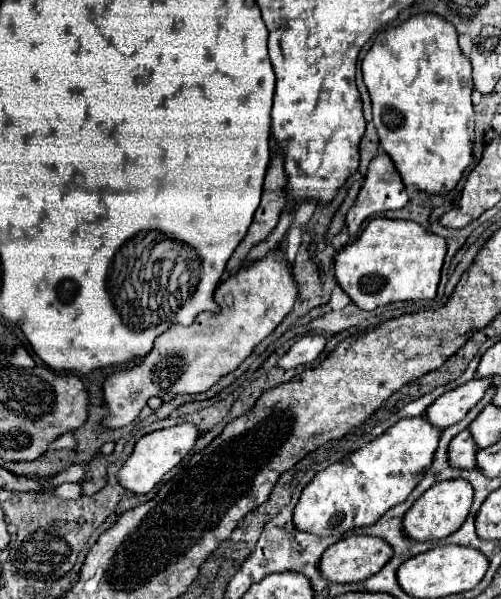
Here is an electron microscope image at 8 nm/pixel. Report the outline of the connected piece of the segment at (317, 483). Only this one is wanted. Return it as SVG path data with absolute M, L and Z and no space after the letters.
M424 417L402 419L384 435L354 451L346 461L338 461L320 471L304 489L294 507L294 523L298 531L340 537L346 531L376 523L390 507L406 501L432 463L440 429L432 427Z

